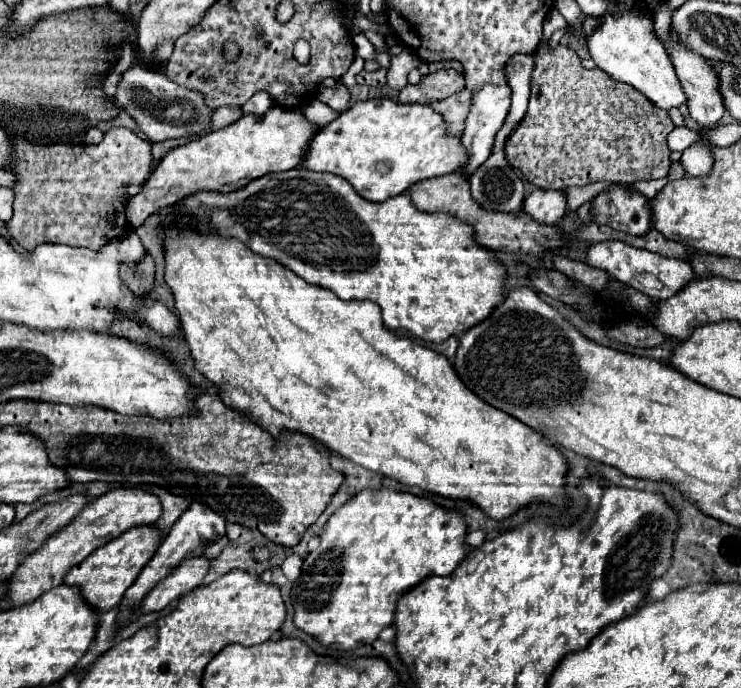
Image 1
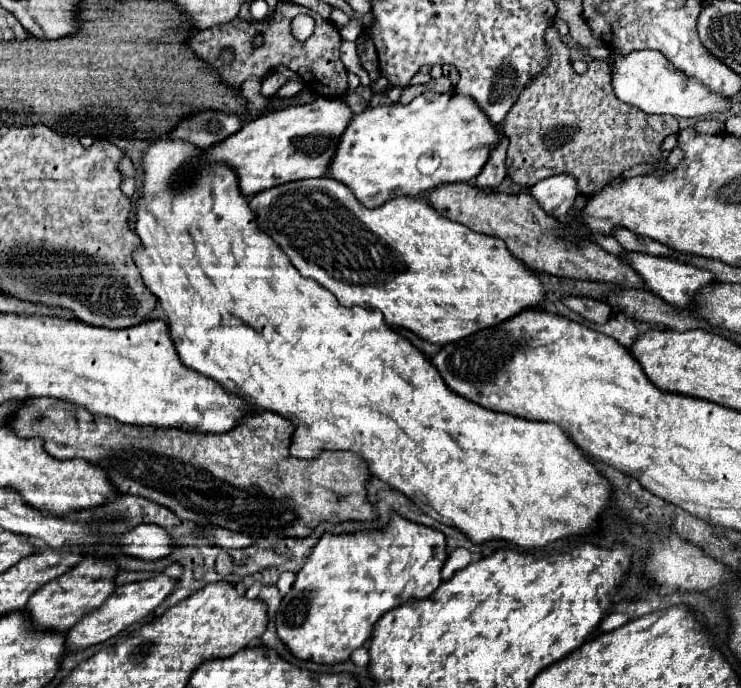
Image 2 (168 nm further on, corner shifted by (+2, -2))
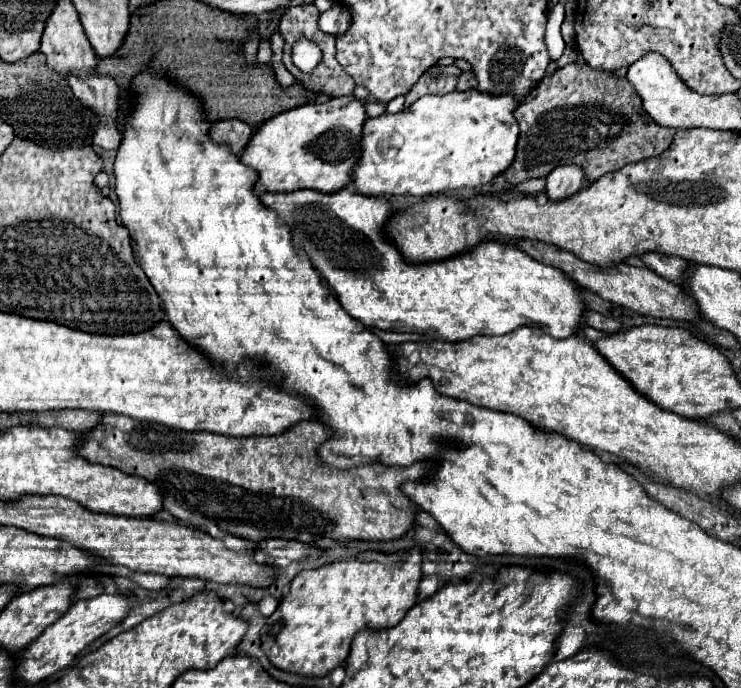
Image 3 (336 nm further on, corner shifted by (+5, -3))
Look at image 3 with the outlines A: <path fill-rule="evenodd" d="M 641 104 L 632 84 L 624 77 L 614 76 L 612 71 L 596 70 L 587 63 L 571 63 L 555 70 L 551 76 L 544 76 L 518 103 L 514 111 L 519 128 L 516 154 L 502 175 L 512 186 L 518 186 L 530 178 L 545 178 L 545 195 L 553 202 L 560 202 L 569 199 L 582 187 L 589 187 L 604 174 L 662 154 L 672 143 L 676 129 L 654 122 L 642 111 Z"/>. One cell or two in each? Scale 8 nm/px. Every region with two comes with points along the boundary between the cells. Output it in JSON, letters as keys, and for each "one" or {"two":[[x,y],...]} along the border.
{"A":{"two":[[545,178],[558,165],[574,164],[582,169],[584,186]]}}

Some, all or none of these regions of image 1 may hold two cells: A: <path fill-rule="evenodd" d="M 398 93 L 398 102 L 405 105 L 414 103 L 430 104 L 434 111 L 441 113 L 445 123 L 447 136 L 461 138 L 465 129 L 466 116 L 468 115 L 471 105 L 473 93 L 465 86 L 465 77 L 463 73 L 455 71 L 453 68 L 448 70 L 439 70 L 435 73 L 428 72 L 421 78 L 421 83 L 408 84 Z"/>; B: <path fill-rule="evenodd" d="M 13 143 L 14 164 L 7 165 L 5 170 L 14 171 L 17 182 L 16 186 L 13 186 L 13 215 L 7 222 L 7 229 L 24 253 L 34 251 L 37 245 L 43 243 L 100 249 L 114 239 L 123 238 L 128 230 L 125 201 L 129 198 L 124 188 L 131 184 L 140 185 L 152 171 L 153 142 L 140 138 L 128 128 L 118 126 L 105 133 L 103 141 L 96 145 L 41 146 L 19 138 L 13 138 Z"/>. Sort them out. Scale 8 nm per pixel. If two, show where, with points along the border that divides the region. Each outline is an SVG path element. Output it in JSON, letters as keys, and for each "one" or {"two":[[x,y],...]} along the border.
{"A":{"two":[[464,85],[460,90],[446,98],[431,100],[429,103]]},"B":"one"}

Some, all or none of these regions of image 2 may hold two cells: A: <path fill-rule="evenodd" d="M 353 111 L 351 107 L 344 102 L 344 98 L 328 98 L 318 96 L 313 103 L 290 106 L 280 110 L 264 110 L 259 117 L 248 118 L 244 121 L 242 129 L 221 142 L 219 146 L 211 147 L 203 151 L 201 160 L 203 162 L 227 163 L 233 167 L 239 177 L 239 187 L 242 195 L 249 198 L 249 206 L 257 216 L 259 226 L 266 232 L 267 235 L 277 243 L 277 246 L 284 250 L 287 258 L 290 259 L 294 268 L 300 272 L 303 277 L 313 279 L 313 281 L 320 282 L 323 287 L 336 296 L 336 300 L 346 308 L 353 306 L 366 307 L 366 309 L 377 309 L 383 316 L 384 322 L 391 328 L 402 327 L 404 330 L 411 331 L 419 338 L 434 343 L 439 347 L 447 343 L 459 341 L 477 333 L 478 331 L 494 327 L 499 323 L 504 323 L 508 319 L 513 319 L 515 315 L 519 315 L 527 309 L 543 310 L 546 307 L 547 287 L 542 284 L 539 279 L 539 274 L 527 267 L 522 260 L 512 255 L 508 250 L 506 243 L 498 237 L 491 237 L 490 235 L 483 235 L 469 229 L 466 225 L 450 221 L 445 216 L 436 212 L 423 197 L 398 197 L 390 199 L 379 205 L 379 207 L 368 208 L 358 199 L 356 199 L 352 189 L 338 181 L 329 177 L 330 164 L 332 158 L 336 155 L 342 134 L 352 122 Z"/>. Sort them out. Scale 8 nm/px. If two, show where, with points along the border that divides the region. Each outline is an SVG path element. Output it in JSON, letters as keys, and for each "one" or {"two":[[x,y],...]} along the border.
{"A":{"two":[[328,176],[305,178],[272,186],[253,194],[249,198]]}}

